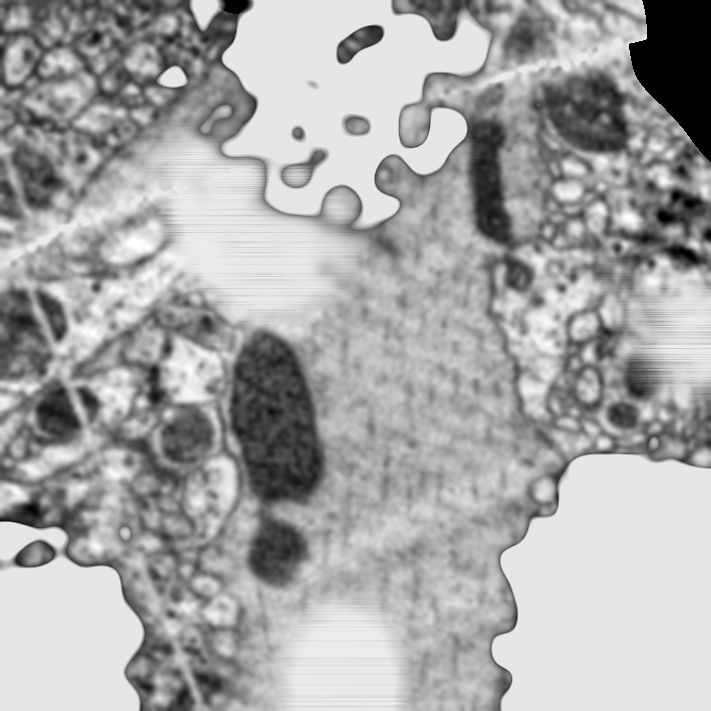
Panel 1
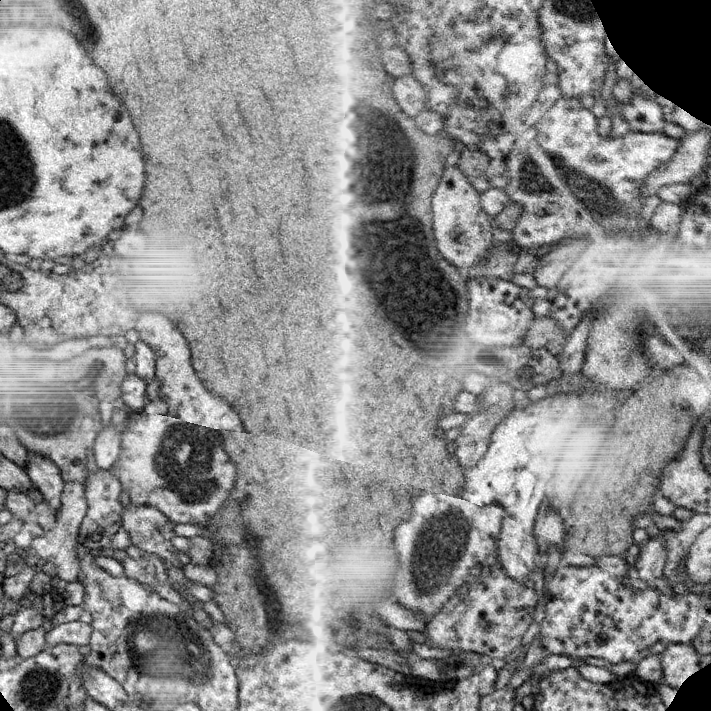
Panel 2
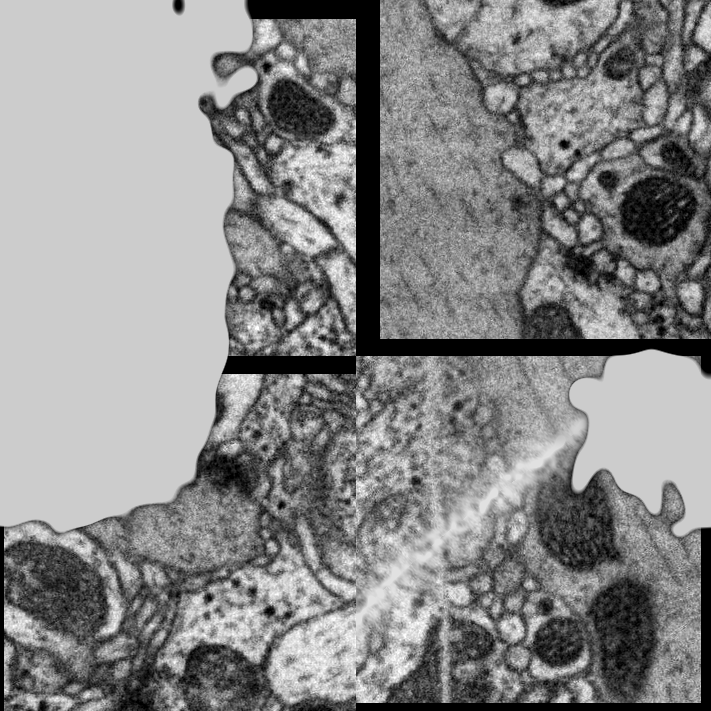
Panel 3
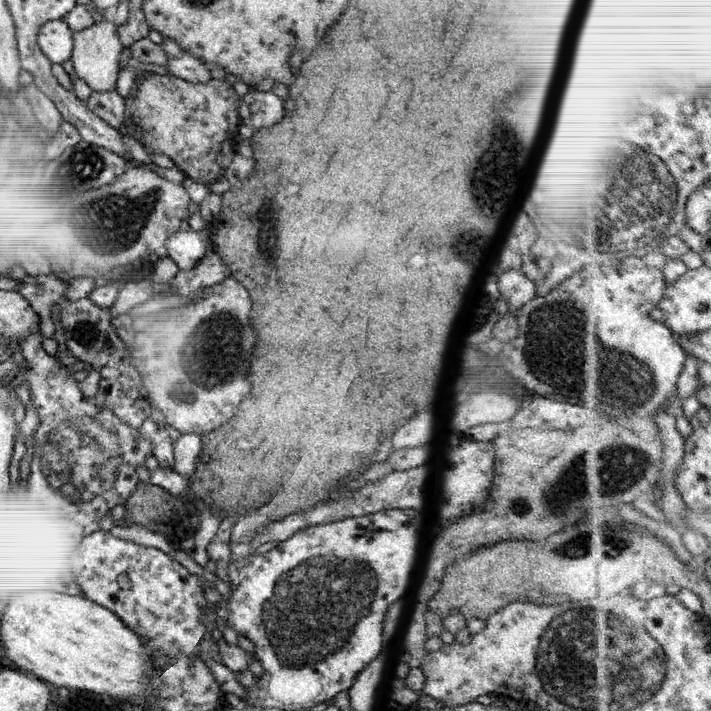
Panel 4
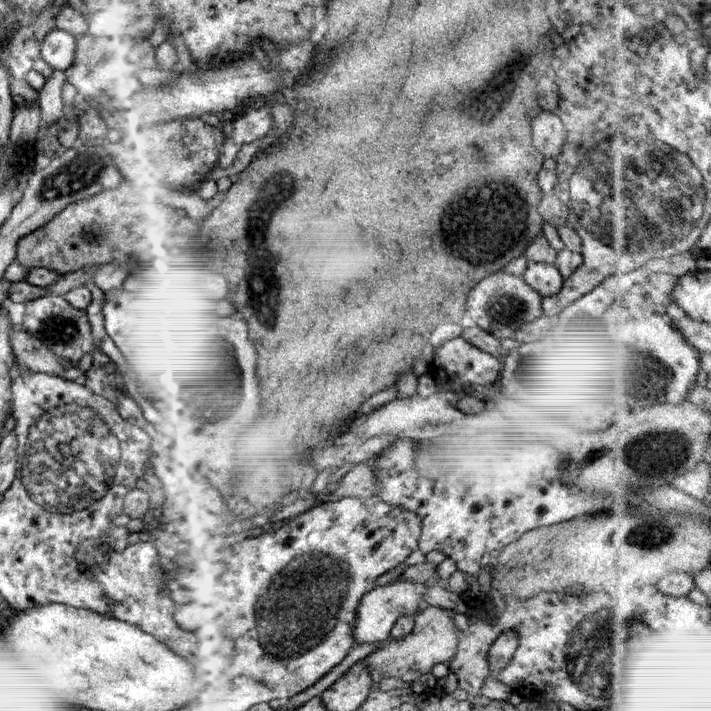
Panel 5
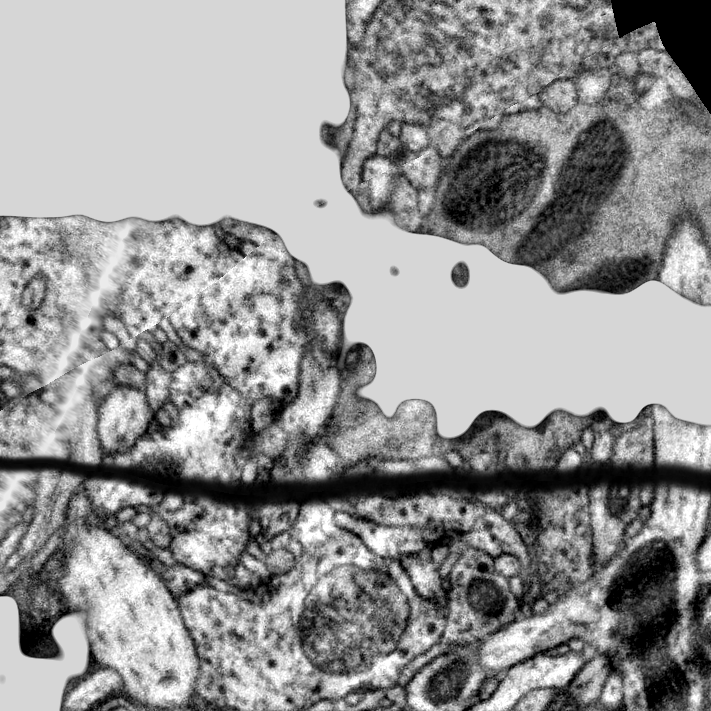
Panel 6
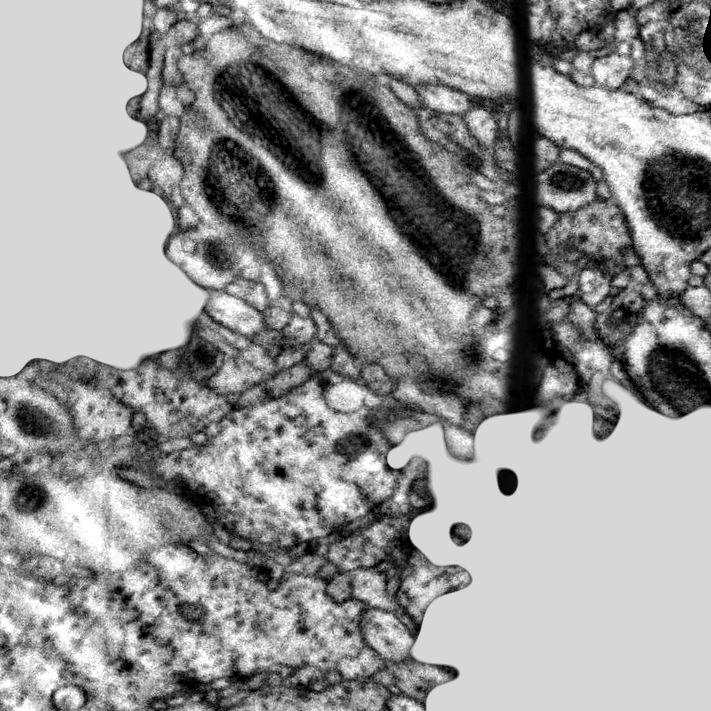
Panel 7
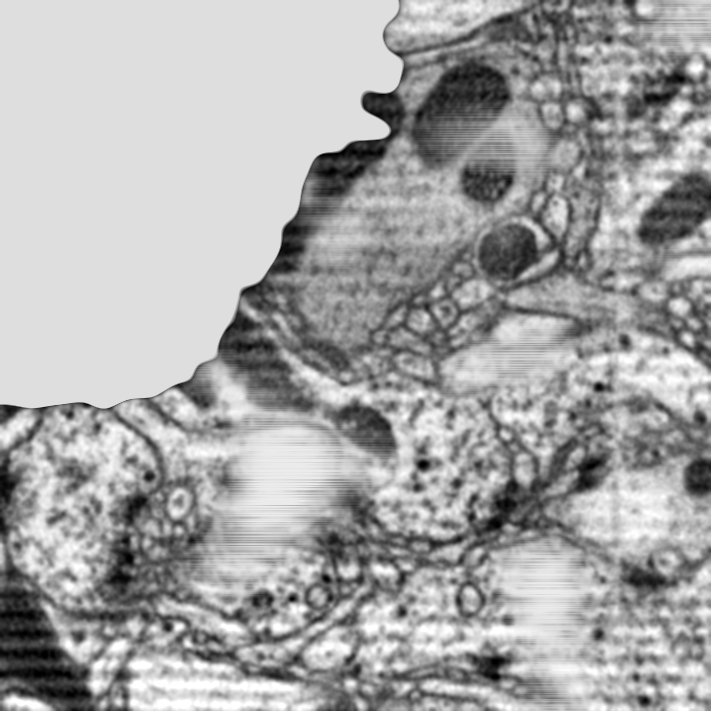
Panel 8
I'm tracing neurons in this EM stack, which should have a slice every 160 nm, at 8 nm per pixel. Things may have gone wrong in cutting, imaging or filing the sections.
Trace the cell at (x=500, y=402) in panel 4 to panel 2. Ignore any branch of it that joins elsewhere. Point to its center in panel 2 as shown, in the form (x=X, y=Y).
(x=557, y=261)

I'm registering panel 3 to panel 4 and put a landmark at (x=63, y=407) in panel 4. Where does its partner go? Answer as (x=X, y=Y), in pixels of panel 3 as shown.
(x=318, y=431)

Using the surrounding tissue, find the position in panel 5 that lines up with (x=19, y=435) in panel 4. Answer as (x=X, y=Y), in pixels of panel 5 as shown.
(x=3, y=439)

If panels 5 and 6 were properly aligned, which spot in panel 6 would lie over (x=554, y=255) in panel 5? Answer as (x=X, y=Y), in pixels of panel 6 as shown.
(x=391, y=154)

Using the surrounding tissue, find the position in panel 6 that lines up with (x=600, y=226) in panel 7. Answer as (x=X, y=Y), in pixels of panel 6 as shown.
(x=580, y=539)

